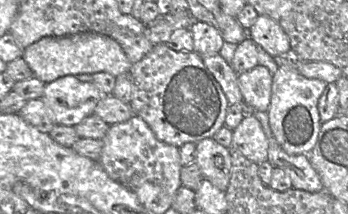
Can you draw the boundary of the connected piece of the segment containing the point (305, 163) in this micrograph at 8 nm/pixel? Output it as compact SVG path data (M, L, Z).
M245 106L245 114L253 115L259 121L268 141L268 161L274 167L285 171L290 178L292 188L311 193L324 190L308 154L288 154L277 143L269 126L267 111L252 110Z

